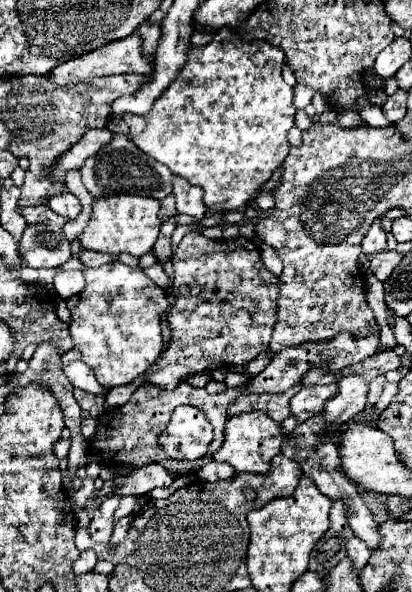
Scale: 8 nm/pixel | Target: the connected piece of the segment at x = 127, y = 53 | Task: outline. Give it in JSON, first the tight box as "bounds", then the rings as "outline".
{"bounds":[48,33,152,85],"outline":[[[136,33],[128,35],[128,39],[120,39],[116,43],[108,43],[108,47],[100,47],[96,51],[90,51],[86,55],[80,55],[68,63],[62,63],[58,67],[54,67],[48,77],[56,83],[56,85],[72,85],[84,79],[94,79],[94,77],[108,77],[108,75],[124,75],[124,73],[136,73],[136,75],[148,75],[148,71],[152,71],[152,59],[146,57],[142,53],[142,41]]]}

